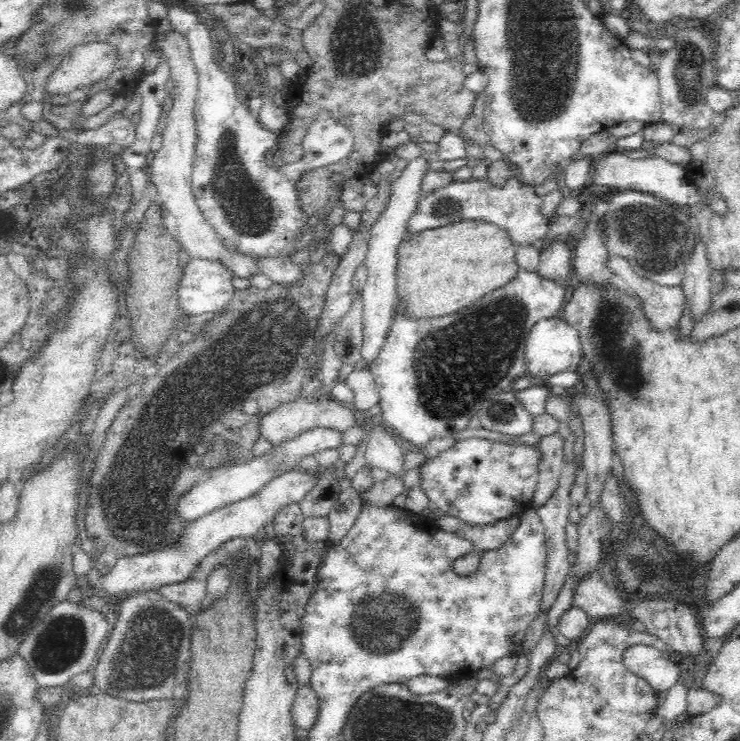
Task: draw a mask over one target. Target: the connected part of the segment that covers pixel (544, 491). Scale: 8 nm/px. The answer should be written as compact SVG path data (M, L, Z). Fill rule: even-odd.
M558 432L541 438L542 460L539 466L539 480L533 496L533 506L544 506L556 492L564 456L564 442L566 438Z

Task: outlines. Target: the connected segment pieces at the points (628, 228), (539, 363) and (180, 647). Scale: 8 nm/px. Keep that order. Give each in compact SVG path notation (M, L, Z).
M638 190L613 191L608 199L603 209L611 255L625 259L641 278L662 286L681 285L686 264L699 244L698 236L690 226L689 206L675 205Z
M559 316L538 320L525 342L525 359L527 375L537 383L546 382L547 378L558 372L578 371L580 361L583 359L578 332Z
M158 589L150 590L139 590L133 594L129 594L128 598L122 600L119 605L113 605L113 620L112 626L109 631L110 635L106 647L104 648L99 661L94 664L91 669L94 675L93 684L94 691L99 693L108 694L116 698L126 699L127 701L146 702L149 700L160 700L160 699L175 699L182 701L185 696L186 684L186 672L189 669L189 658L190 658L190 641L191 641L191 630L193 629L194 619L188 615L188 610L182 606L182 604L176 604L168 598L164 598Z

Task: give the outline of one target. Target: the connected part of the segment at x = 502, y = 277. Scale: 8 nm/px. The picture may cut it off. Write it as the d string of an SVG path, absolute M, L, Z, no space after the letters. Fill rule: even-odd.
M462 219L456 222L443 224L438 228L417 232L416 234L413 234L412 238L404 239L400 249L398 250L397 300L404 300L408 303L410 317L437 318L440 316L449 316L450 314L454 314L454 312L457 312L462 308L466 308L466 306L470 306L469 304L476 302L476 300L482 299L482 296L485 296L494 290L503 288L517 276L517 272L521 270L516 259L517 248L518 247L515 245L514 239L512 239L512 235L510 235L510 231L508 231L508 229L502 228L487 220Z

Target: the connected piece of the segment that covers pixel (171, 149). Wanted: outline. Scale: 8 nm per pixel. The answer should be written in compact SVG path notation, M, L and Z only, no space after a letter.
M172 27L166 32L160 46L170 69L170 80L175 82L175 86L172 94L173 104L161 137L161 147L153 151L147 171L150 185L155 190L154 196L160 200L168 212L168 215L165 216L166 227L174 235L180 236L180 243L192 256L192 262L200 258L222 260L236 277L245 279L252 278L254 274L263 274L257 262L242 254L224 249L212 225L208 221L206 222L203 214L200 214L191 189L191 164L195 143L194 111L199 86L197 68L191 57L188 39L176 27Z

